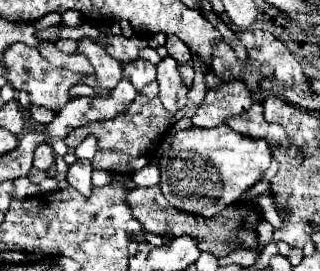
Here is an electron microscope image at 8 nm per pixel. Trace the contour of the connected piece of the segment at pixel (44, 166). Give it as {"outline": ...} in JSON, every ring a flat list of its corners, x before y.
{"outline":[[41,143,35,149,35,157,33,157,33,167,41,169,41,171,49,171,49,167,55,163,55,151,51,149,51,145]]}

